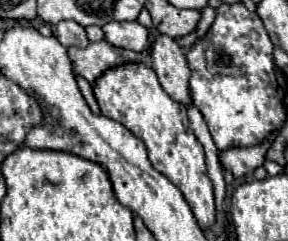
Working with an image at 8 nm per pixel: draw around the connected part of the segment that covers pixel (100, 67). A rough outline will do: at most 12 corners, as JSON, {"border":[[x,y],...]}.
{"border":[[108,42],[68,48],[76,74],[94,82],[114,66],[144,62],[132,52]]}

